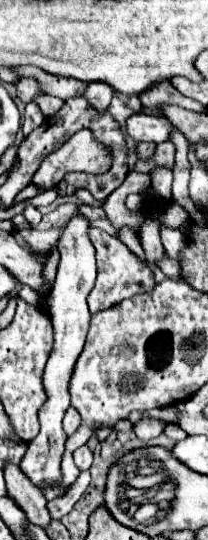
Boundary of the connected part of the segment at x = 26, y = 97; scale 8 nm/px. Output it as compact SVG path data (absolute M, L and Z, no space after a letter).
M20 79L16 83L16 89L18 89L18 99L24 103L30 103L38 93L42 93L36 79Z

